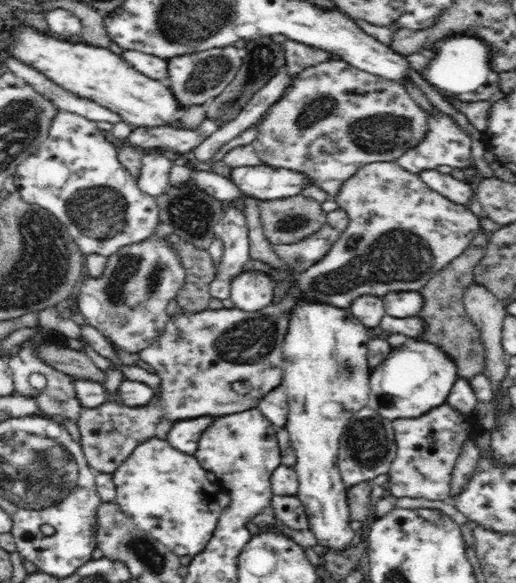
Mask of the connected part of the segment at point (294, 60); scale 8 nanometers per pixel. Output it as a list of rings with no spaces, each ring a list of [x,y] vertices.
[[[290,40],[281,44],[285,50],[286,64],[281,71],[289,72],[291,78],[295,78],[299,73],[302,73],[305,67],[313,67],[321,61],[327,61],[331,58],[327,50],[315,49],[299,43],[299,41]]]

